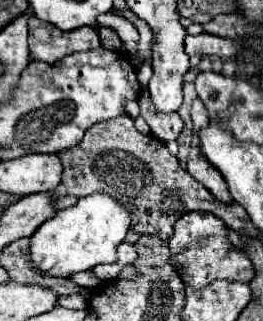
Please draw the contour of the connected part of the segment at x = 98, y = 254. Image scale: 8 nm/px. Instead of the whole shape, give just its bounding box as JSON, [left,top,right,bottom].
[31,193,129,279]

